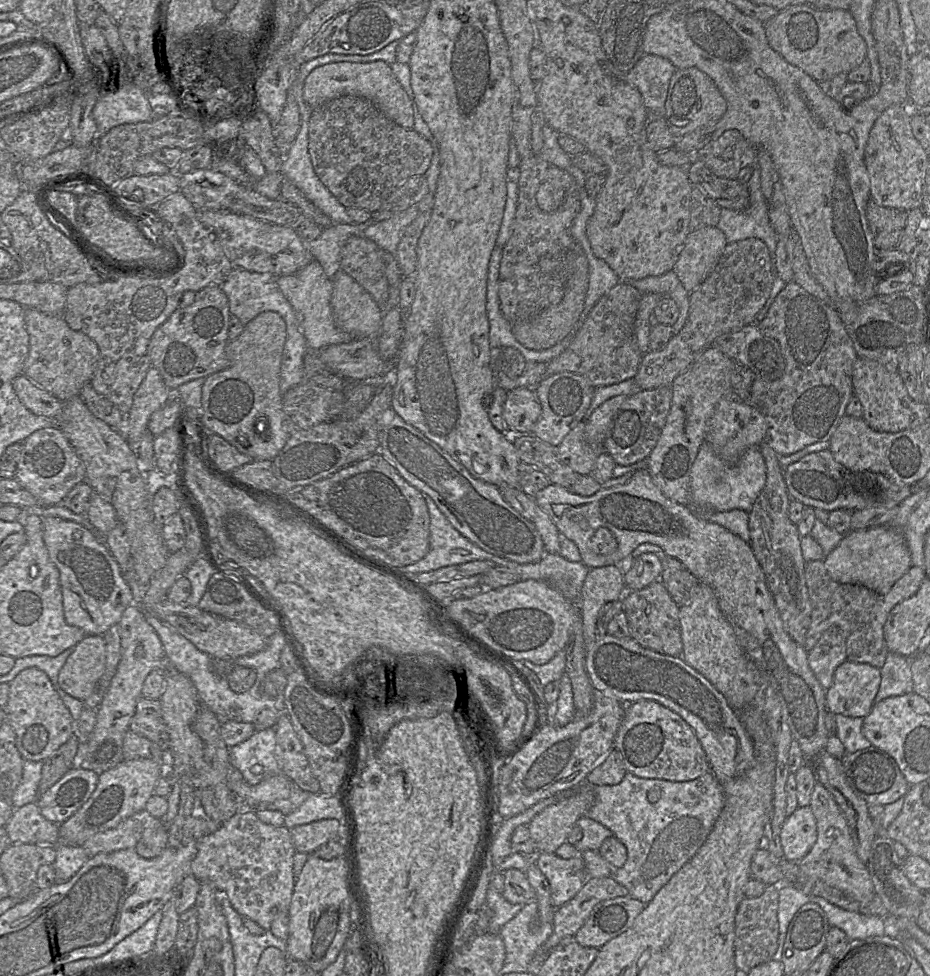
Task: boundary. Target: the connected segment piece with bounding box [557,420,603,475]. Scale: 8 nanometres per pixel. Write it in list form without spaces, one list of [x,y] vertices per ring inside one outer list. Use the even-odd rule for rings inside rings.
[[[582,420],[557,446],[561,461],[578,475],[591,475],[595,462],[603,451],[603,445],[594,447],[586,442],[585,425],[586,422]]]

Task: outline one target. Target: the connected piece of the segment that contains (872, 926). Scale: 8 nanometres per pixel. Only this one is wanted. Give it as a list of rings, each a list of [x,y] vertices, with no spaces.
[[[810,896],[810,902],[819,905],[826,913],[829,924],[840,928],[849,939],[884,935],[884,923],[880,917],[844,910],[818,896]]]

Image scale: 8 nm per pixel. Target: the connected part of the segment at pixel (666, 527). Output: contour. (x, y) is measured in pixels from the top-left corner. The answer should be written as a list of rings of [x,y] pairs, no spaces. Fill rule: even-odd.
[[[647,468],[634,471],[627,483],[600,490],[592,496],[580,496],[570,489],[550,483],[533,498],[539,507],[551,517],[561,536],[577,545],[582,562],[588,568],[616,565],[639,545],[650,543],[660,547],[664,555],[680,561],[700,583],[709,586],[716,596],[721,612],[731,624],[739,645],[765,676],[777,695],[781,704],[782,717],[790,728],[792,739],[799,743],[804,762],[812,760],[821,751],[825,751],[830,735],[825,724],[826,716],[829,713],[826,706],[826,690],[820,685],[808,665],[808,652],[802,645],[794,642],[786,632],[767,587],[764,573],[749,543],[718,524],[702,520],[690,506],[669,500],[653,482]],[[601,527],[609,529],[617,541],[616,550],[607,555],[594,553],[589,548],[591,537]]]

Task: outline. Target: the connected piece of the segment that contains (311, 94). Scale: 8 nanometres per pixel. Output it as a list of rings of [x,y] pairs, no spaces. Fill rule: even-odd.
[[[384,61],[367,63],[330,63],[312,70],[304,82],[303,97],[313,109],[344,95],[354,95],[369,99],[390,120],[405,129],[412,129],[414,115],[409,96]]]

